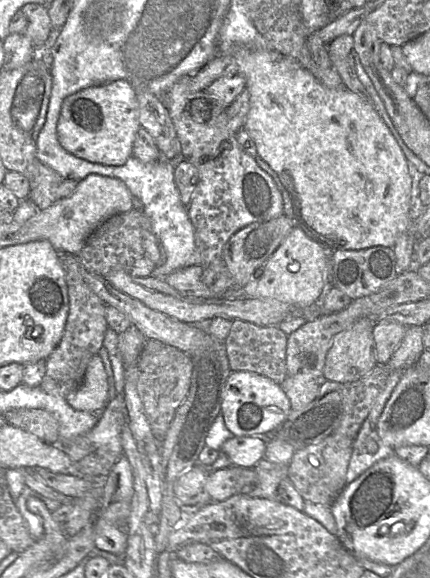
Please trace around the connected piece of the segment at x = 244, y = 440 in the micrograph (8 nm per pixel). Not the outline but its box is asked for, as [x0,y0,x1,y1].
[220,436,267,468]

